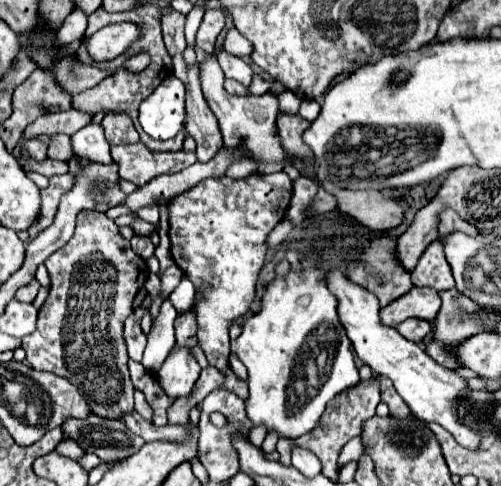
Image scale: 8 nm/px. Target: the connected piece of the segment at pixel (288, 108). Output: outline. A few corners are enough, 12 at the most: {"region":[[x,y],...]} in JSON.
{"region":[[290,90],[278,96],[280,112],[296,114],[300,100]]}

